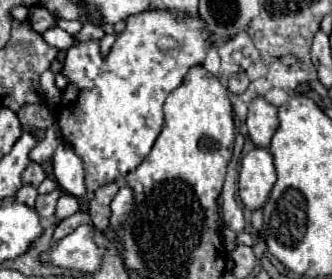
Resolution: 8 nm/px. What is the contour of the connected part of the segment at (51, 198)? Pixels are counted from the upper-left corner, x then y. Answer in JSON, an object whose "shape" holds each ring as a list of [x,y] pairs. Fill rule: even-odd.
{"shape":[[[57,188],[57,190],[49,192],[49,194],[38,195],[35,205],[37,214],[39,214],[41,218],[49,218],[49,216],[53,216],[53,214],[55,214],[57,200],[59,200],[61,194],[63,194],[63,190]]]}

